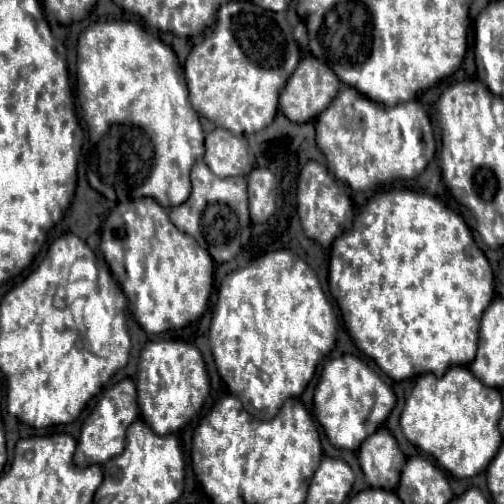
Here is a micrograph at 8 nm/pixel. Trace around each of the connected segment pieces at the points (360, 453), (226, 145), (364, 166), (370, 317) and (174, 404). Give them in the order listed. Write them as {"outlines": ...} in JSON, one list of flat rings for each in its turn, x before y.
{"outlines":[[[381,426,377,428,375,434,365,438,357,450,357,458,365,482,371,488,383,488,383,490,397,488,401,468,405,464,405,456,387,428]],[[215,128,205,136,203,160,219,178,247,176,253,170,247,140,231,134,225,128]],[[343,87,327,110,317,118,317,146,325,154,331,172,337,180,349,184,353,190,369,190,377,184,395,178,415,178,435,156,435,140,427,112,419,102,403,102,393,108,377,104,352,87]],[[389,190,373,196,361,209,353,222,353,228,345,234,341,234,333,243,329,264,329,293,332,299,339,304,343,322,349,330,349,336,355,340,355,344,377,362,377,366,393,380,407,380,415,378,425,372,431,372,435,376,443,376,447,368,451,366,467,366,473,362,473,356,477,354,477,336,479,336,479,322,489,306,489,302,495,297,494,276,491,266,481,252,481,248,475,244,471,230,467,228,465,220,441,204,435,196,419,192,419,190]],[[181,340,149,342,141,352,136,388,141,416,157,434,181,430,209,396,209,376,201,352]]]}

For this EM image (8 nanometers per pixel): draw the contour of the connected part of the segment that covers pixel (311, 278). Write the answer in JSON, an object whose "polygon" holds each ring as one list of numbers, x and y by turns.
{"polygon":[[279,249,270,251,260,255,252,260,252,262,241,270,233,270,225,276,225,280,221,282,219,286,219,298,217,298,217,304,215,304,215,310,213,310,213,318,211,318,211,330,209,330,209,344,211,344,211,352,215,356,215,364,217,364,217,370,219,370,219,376,225,380,229,392,233,396,237,396,243,404,245,404,245,410,253,416,253,418,259,418,259,420,271,420,281,404,287,400,287,398,293,398,293,394,303,394,305,386,309,384,309,380,313,378,315,374,315,368,321,363,321,356,325,356,331,346,335,346,335,332,337,326,337,318,334,312,331,302,327,300,327,296,323,294,321,290,321,284,317,280,317,274,307,266,307,262,303,262,297,254,293,254,291,250]]}

